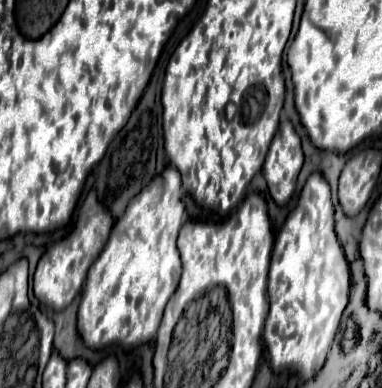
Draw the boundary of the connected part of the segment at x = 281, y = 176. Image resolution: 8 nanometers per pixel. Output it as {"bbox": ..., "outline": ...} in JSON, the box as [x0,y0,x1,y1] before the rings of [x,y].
{"bbox":[263,120,303,206],"outline":[[[283,120],[277,128],[277,134],[269,146],[263,176],[267,180],[269,194],[273,200],[283,206],[295,192],[295,180],[303,166],[301,140],[289,120]]]}

